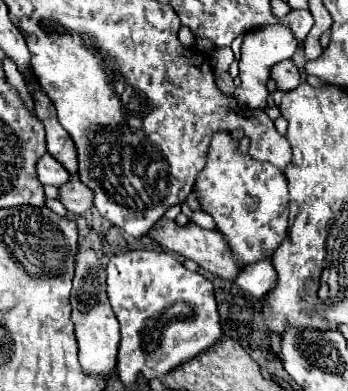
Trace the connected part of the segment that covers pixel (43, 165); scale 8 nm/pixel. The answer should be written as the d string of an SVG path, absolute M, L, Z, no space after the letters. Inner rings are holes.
M44 154L36 162L36 174L42 184L52 184L56 188L60 188L60 184L64 184L64 180L70 178L70 174L64 172L64 166L58 160L54 160L50 154Z

